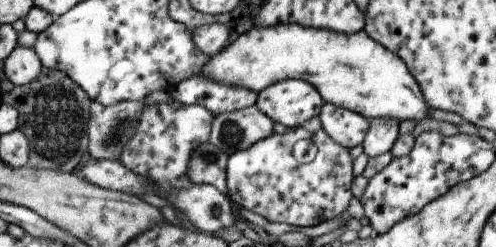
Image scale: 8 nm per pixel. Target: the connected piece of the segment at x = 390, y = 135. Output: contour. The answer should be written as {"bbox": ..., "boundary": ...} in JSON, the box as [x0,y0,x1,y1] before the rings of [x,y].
{"bbox":[361,118,399,158],"boundary":[[[392,118],[369,120],[366,135],[361,143],[363,153],[369,158],[389,151],[398,137],[399,123],[399,121]]]}

